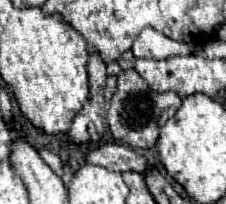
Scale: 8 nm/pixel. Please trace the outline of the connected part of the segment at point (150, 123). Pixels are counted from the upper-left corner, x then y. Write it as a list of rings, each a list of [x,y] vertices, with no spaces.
[[[126,69],[126,71],[120,71],[120,75],[118,75],[118,89],[110,101],[110,109],[106,115],[108,127],[118,141],[128,143],[134,149],[150,149],[158,141],[162,123],[166,123],[178,111],[180,103],[182,103],[182,99],[176,93],[150,91],[146,81],[134,69]]]

